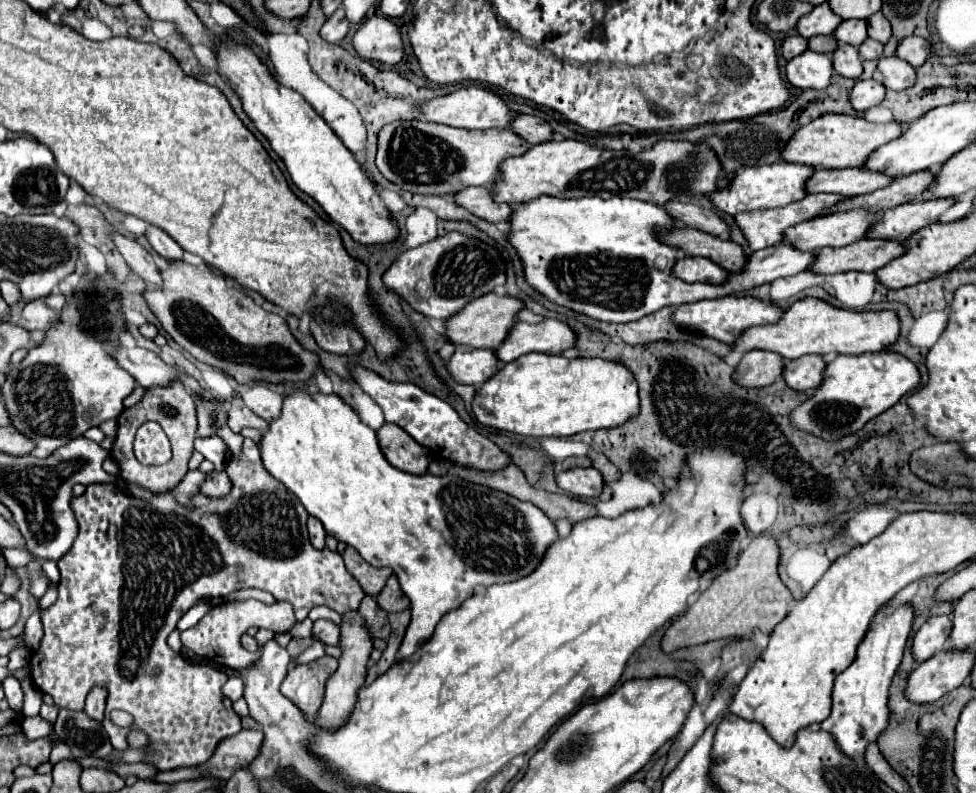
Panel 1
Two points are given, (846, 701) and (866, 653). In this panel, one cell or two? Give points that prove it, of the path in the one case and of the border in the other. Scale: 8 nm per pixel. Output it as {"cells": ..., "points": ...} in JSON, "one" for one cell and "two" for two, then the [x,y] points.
{"cells":"one","points":[[846,694],[860,688]]}

